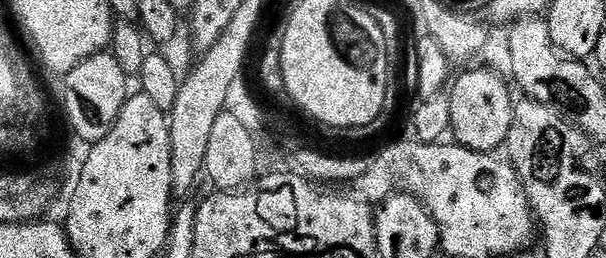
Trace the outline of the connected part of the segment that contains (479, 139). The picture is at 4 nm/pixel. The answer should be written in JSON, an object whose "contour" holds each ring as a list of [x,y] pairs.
{"contour":[[[469,69],[456,74],[451,96],[451,133],[456,144],[465,145],[477,153],[496,154],[497,148],[509,139],[515,97],[509,94],[510,82],[489,69]]]}

